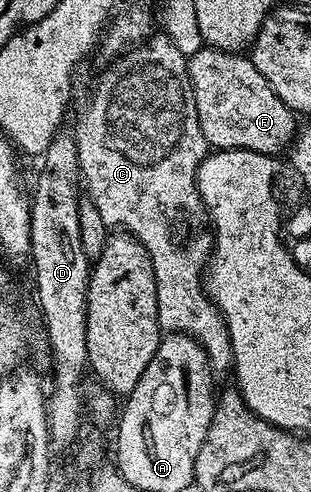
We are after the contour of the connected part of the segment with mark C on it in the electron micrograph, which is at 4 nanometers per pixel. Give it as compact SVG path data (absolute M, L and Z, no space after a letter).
M165 35L151 36L145 43L139 43L129 51L121 54L113 62L114 66L103 75L78 121L78 126L73 126L74 142L78 147L78 172L81 184L84 186L85 196L100 211L100 219L104 219L107 227L117 227L130 236L136 238L148 251L152 259L152 267L156 275L156 303L158 304L158 327L166 333L187 333L190 338L201 345L206 353L206 360L215 374L229 370L232 365L232 354L230 351L230 336L226 327L226 321L222 318L222 312L214 306L213 301L206 296L204 288L204 274L214 252L214 235L212 226L206 215L206 208L202 206L202 197L198 193L198 168L200 163L208 155L208 146L205 141L204 132L201 131L200 119L197 118L196 99L193 98L193 88L190 85L188 58L180 51L176 51L176 43L172 43Z

